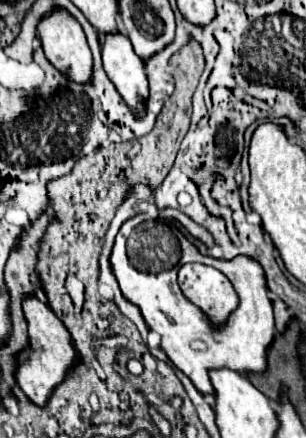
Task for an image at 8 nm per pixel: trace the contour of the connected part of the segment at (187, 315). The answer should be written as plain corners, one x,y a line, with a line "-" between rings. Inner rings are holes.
148,220
136,226
126,242
126,252
128,258
112,264
122,294
130,302
140,306
148,328
162,336
162,350
176,364
176,368
180,368
192,380
198,392
214,396
214,386
208,376
208,372
214,368
230,368
242,374
266,372
268,350
276,338
276,326
272,302
266,292
266,272
258,260
244,254
232,260
216,260
212,256
204,256
178,230
174,236
172,228
160,220
-
188,262
202,262
218,268
230,278
232,286
236,288
240,306
236,308
236,312
232,312
226,328
212,328
204,312
180,292
176,274
180,266

